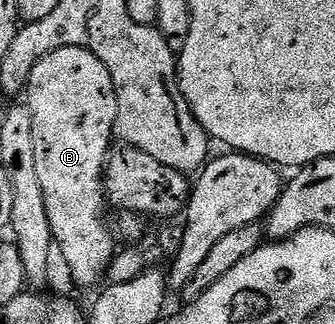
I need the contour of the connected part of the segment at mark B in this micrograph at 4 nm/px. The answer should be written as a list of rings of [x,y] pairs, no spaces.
[[[73,45],[55,49],[30,71],[26,104],[34,119],[34,168],[38,184],[42,186],[42,199],[46,203],[46,219],[50,221],[53,242],[58,246],[59,256],[60,253],[64,256],[64,265],[74,284],[84,289],[91,285],[99,286],[99,281],[106,277],[114,260],[112,233],[104,222],[104,166],[108,164],[108,140],[113,140],[118,115],[112,70],[89,49]]]

